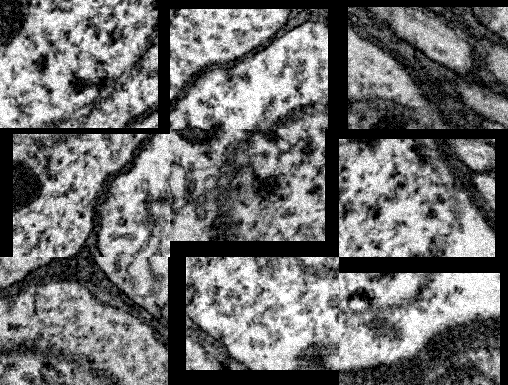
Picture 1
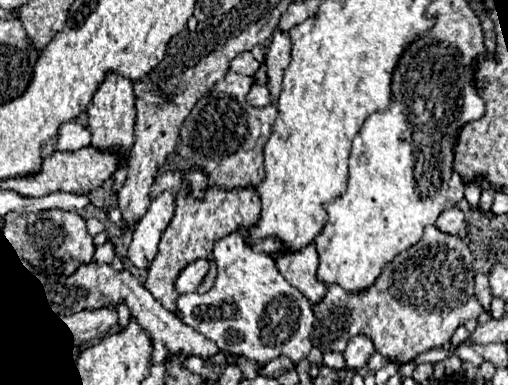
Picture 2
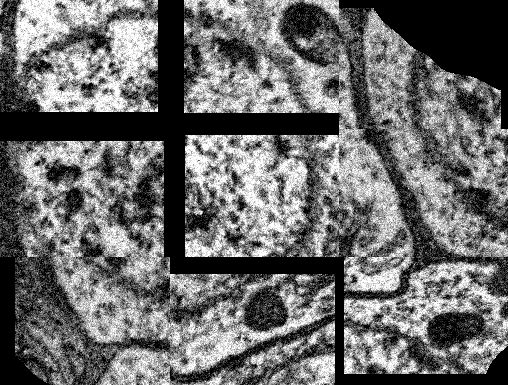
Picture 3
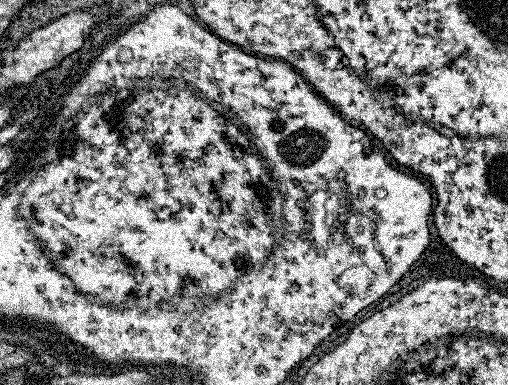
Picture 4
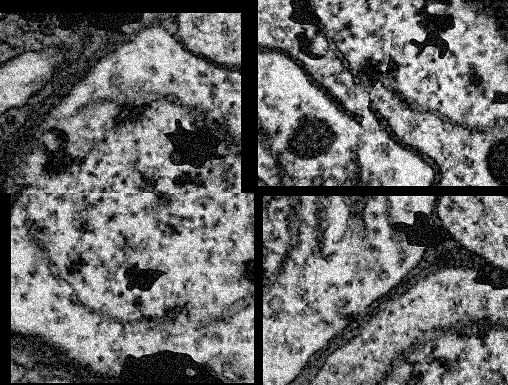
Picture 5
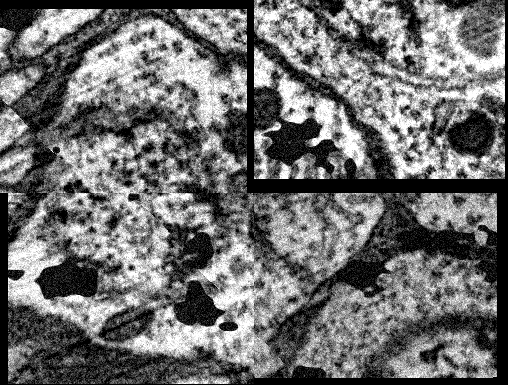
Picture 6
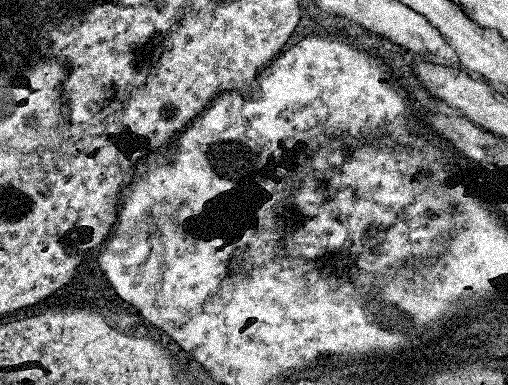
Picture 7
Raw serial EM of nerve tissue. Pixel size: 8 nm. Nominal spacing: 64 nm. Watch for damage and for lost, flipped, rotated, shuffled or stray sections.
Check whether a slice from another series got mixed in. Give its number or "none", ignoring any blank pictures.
2

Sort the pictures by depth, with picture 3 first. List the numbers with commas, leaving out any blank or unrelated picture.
3, 5, 4, 1, 6, 7

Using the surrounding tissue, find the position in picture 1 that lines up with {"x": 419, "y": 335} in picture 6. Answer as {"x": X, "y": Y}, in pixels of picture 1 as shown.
{"x": 59, "y": 372}

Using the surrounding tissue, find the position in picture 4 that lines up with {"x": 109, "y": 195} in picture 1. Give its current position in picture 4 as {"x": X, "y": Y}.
{"x": 415, "y": 193}

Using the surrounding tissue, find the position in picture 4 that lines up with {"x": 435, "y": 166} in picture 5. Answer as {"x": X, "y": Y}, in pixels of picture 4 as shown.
{"x": 434, "y": 183}

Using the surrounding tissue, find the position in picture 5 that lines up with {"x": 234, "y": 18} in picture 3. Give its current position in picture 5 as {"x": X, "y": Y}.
{"x": 149, "y": 347}

